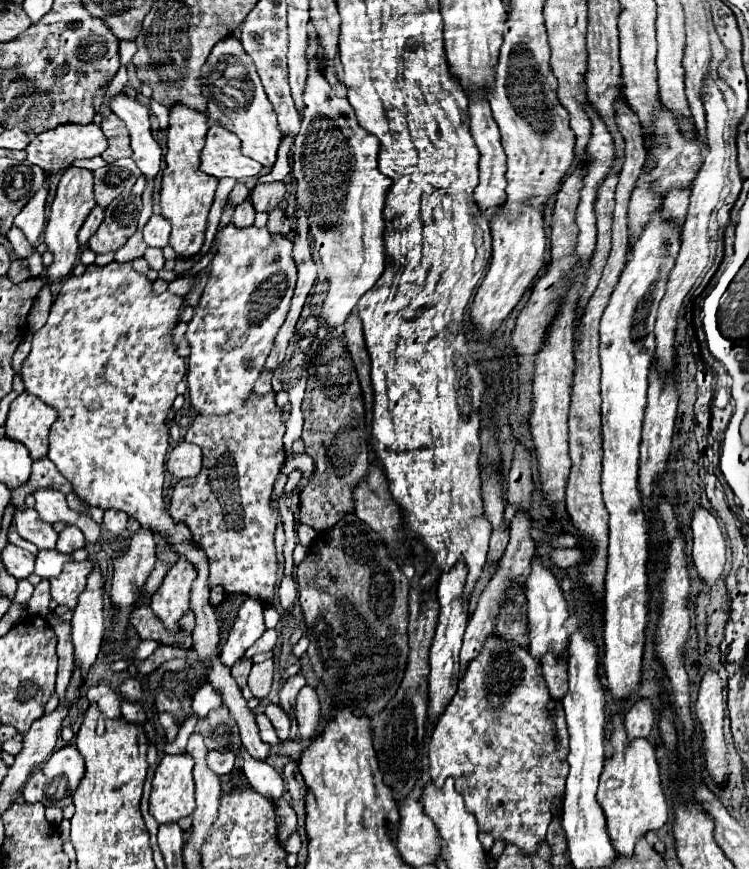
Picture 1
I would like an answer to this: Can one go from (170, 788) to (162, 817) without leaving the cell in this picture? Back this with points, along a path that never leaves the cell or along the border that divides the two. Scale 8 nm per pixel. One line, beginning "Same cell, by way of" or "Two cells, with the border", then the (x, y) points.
Same cell, by way of (168, 803)

